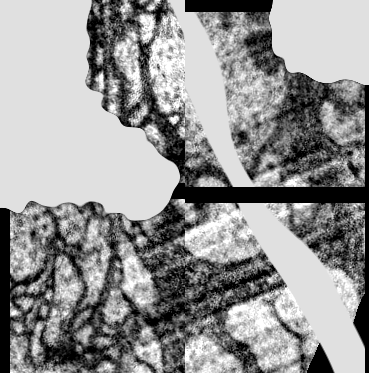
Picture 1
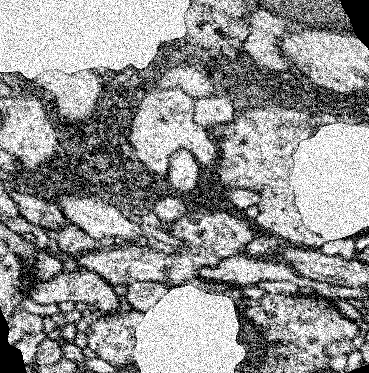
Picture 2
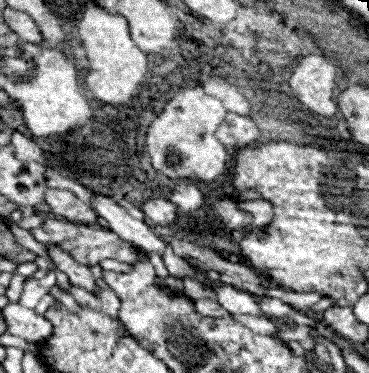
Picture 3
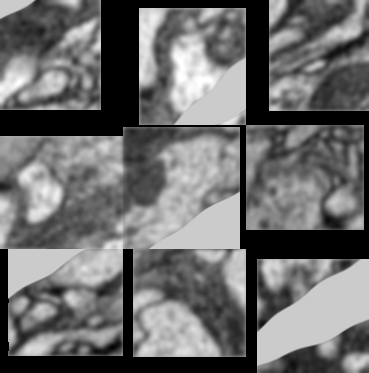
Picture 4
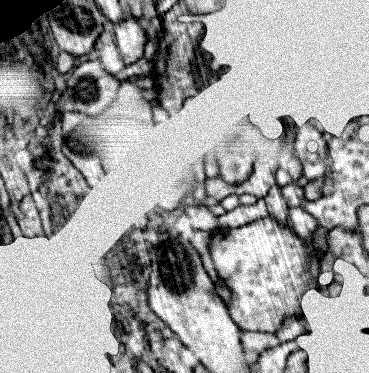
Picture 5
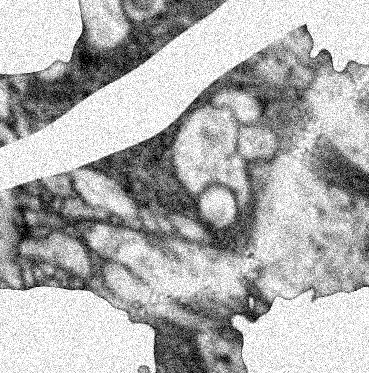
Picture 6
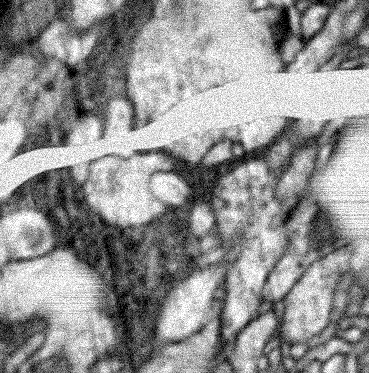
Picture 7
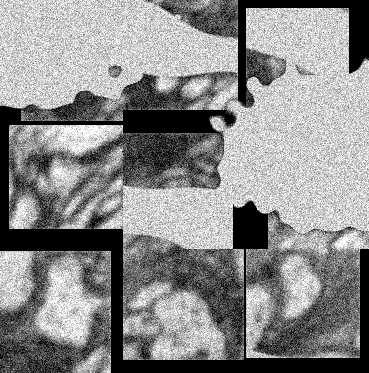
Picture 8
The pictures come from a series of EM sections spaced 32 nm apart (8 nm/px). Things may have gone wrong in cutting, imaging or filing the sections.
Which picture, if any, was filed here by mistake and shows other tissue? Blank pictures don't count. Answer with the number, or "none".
5

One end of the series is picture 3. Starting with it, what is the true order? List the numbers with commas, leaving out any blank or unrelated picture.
3, 8, 4, 1, 2, 7, 6

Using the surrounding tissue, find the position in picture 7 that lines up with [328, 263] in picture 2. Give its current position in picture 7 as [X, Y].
[301, 64]

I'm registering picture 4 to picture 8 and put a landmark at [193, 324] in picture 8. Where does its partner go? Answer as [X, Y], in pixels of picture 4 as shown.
[183, 335]

